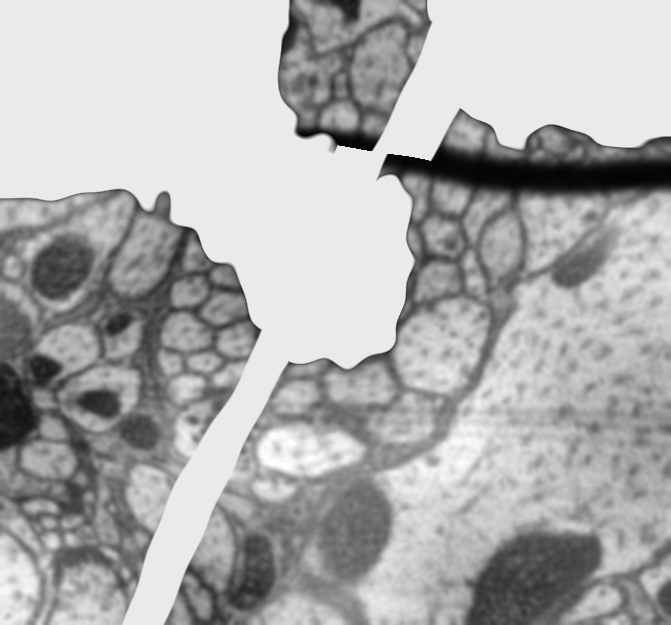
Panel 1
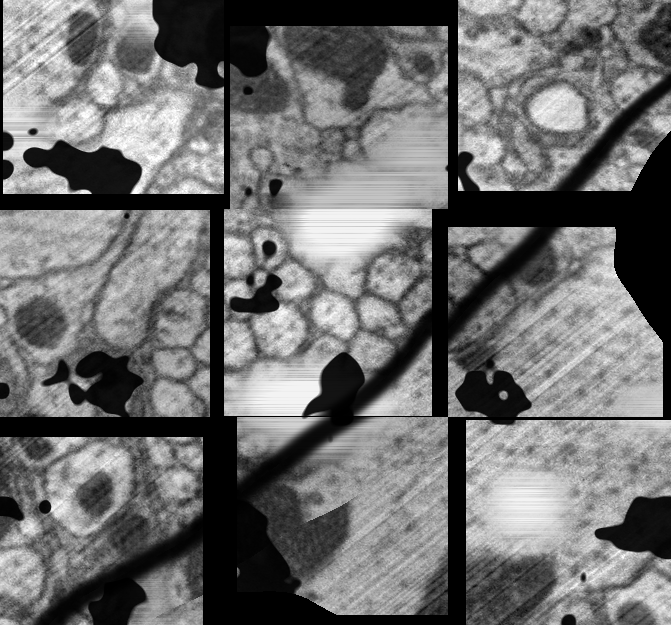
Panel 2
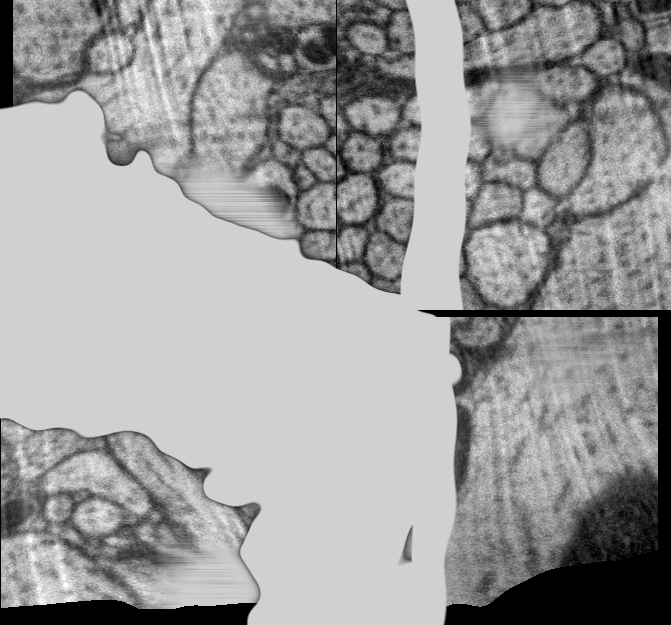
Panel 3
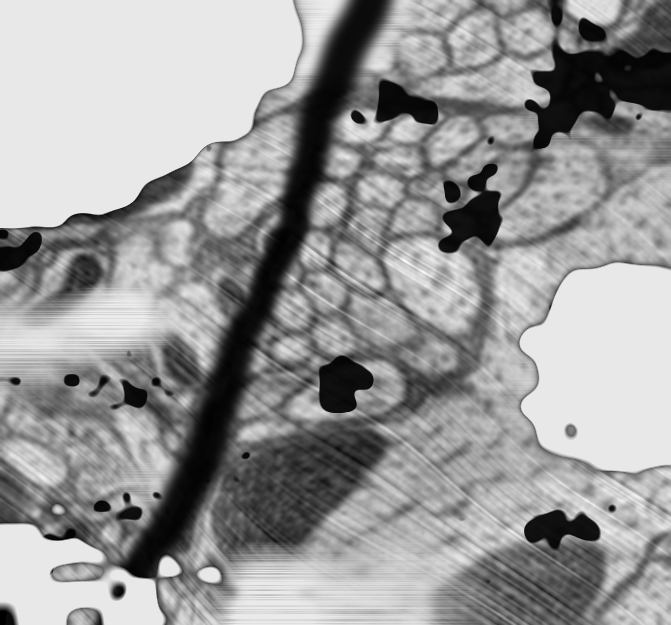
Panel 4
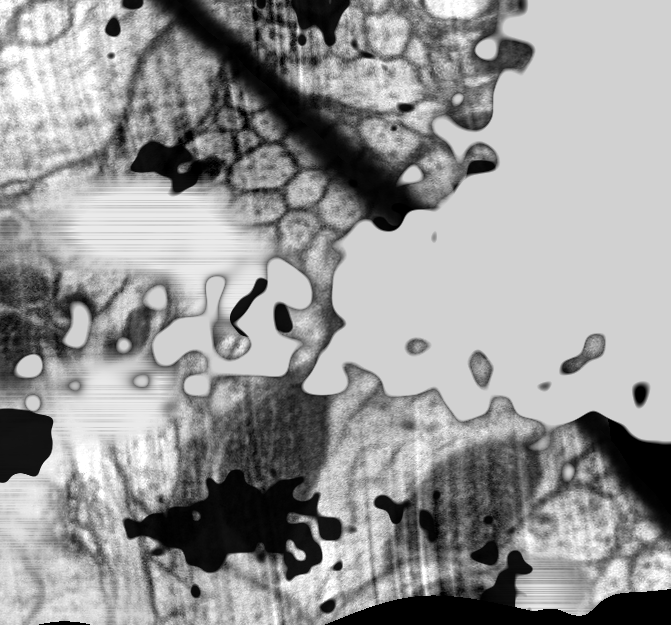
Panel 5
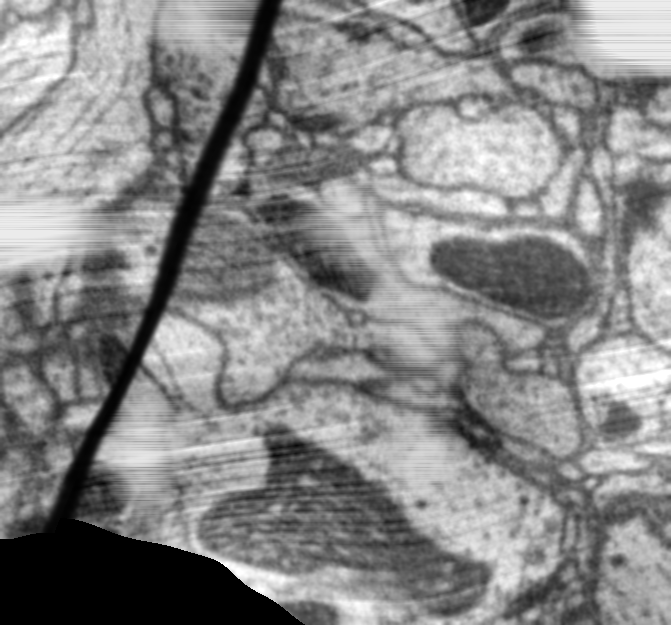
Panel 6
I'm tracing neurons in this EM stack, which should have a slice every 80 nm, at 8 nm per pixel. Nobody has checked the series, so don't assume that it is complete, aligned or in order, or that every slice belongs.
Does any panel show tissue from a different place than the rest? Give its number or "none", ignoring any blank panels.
6

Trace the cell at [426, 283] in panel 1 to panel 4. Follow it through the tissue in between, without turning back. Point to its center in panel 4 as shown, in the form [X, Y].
[414, 216]

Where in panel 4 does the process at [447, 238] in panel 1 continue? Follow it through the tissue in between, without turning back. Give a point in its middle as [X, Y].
[428, 185]

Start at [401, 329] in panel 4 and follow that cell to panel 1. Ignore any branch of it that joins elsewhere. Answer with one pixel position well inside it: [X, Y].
[358, 385]

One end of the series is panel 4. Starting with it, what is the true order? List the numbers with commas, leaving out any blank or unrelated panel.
4, 3, 5, 2, 1

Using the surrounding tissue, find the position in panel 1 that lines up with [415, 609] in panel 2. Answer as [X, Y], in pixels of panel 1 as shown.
[463, 608]

